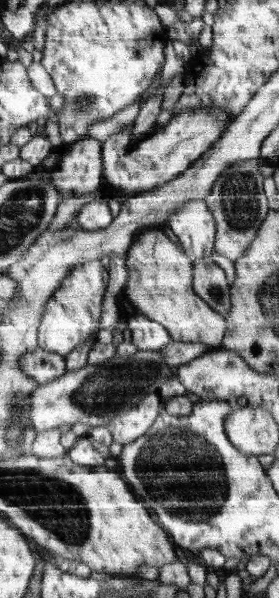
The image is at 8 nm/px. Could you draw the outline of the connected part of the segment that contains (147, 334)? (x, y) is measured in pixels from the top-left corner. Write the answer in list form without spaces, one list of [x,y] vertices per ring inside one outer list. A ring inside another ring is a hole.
[[[143,314],[130,317],[127,327],[131,330],[133,343],[143,351],[160,351],[172,340],[169,330],[161,322]]]

